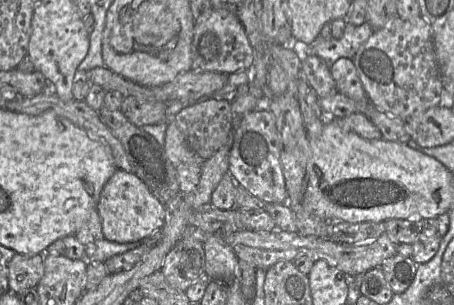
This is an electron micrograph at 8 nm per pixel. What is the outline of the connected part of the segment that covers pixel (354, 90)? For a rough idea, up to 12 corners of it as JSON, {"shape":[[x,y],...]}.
{"shape":[[351,59],[329,69],[337,92],[355,101],[369,100]]}

